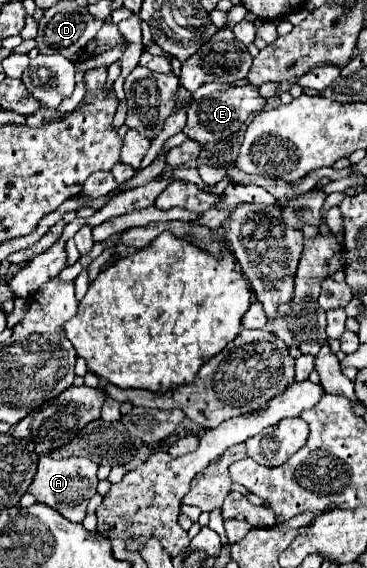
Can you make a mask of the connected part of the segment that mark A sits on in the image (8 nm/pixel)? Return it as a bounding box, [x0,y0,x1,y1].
[27,456,97,522]

